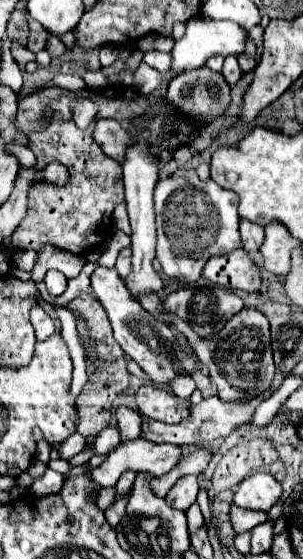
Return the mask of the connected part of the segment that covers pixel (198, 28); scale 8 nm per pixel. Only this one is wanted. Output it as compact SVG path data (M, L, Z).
M199 18L189 20L189 22L187 22L187 32L185 32L185 36L175 42L175 48L173 48L173 52L171 52L171 54L173 54L173 66L171 66L171 70L165 74L161 88L157 88L155 92L151 92L149 96L151 96L153 100L161 98L163 92L165 92L165 88L167 88L167 84L169 84L169 80L171 80L173 76L177 76L179 72L185 72L185 70L193 70L193 68L203 66L203 64L207 62L207 58L211 58L211 56L217 56L217 54L219 54L219 56L229 56L229 54L239 56L239 54L245 50L247 40L249 40L247 32L245 32L239 24L235 24L235 22L229 22L229 20L223 20L223 22L217 22L217 20L205 22L205 20L199 20Z

